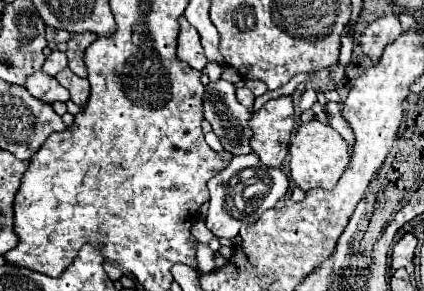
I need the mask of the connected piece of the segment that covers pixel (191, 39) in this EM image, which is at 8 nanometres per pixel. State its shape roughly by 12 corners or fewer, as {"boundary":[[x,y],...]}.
{"boundary":[[181,17],[179,61],[201,71],[207,63],[199,33]]}

